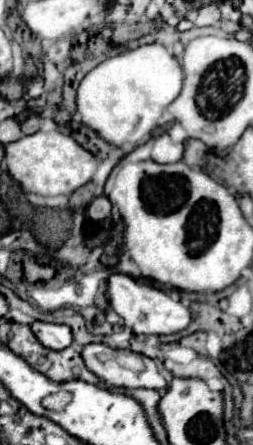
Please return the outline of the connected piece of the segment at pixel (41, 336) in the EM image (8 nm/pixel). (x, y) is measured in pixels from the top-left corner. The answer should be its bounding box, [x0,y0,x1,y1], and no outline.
[33,321,73,351]

